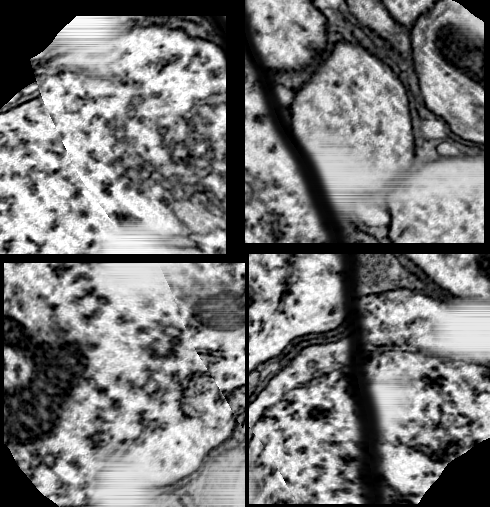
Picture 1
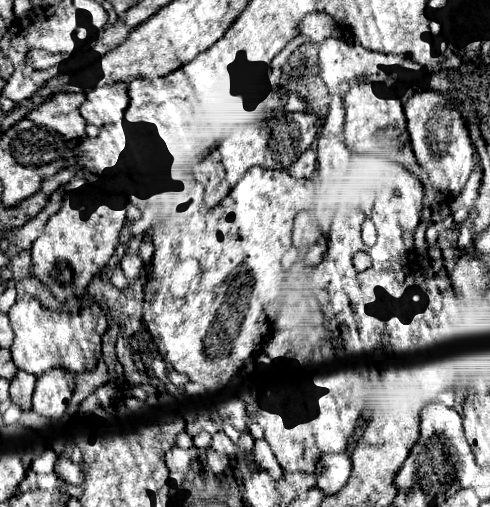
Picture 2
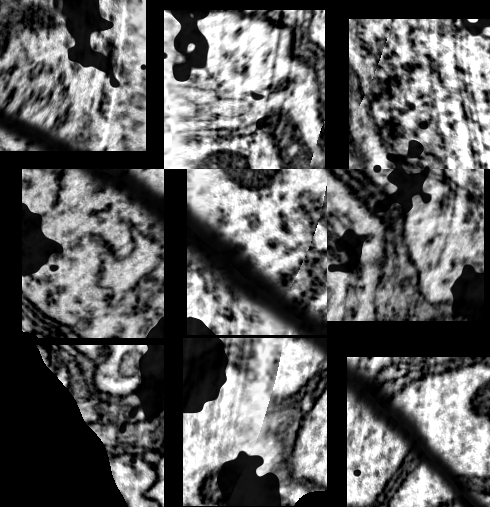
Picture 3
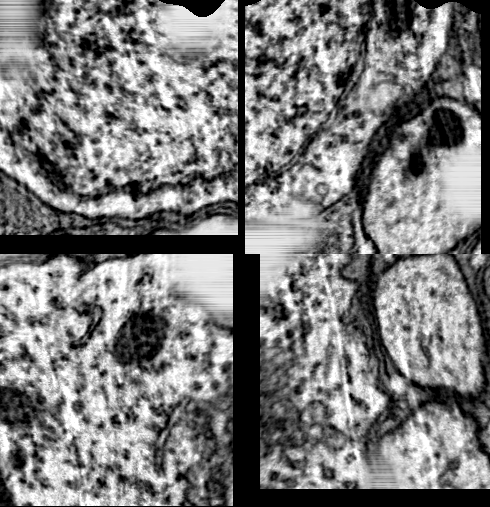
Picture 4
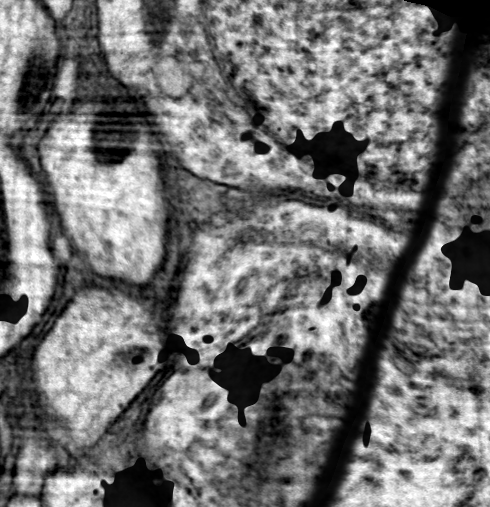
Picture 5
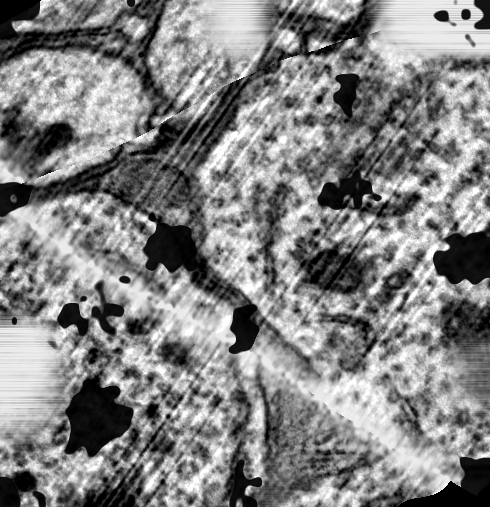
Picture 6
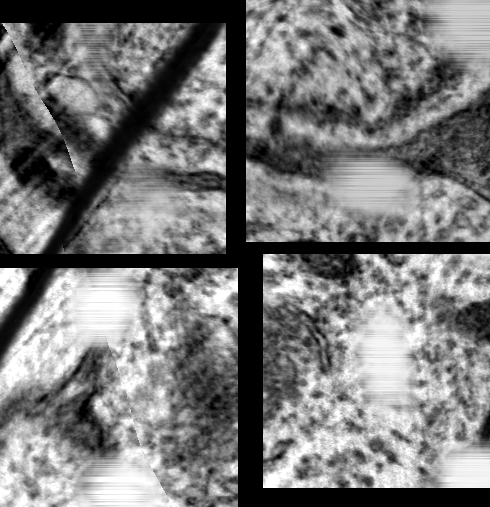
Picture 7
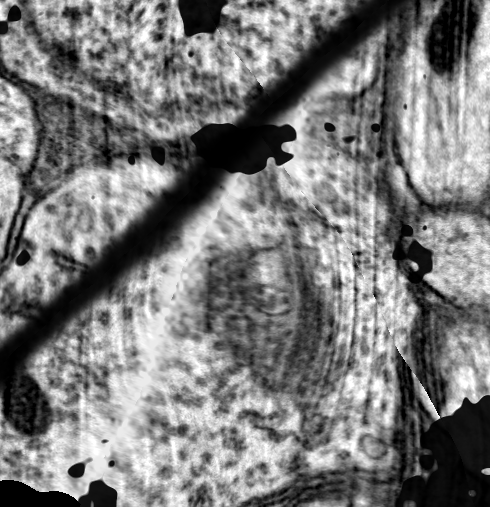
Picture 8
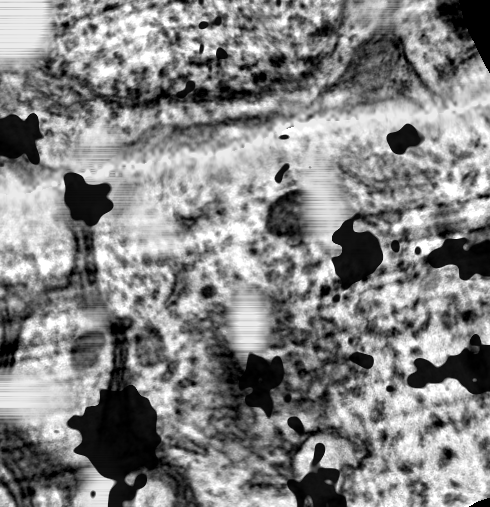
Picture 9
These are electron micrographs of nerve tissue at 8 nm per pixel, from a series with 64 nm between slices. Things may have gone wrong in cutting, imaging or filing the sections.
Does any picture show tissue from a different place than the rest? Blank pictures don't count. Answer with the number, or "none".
2

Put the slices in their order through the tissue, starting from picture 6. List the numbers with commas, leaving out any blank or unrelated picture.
6, 1, 4, 7, 8, 3, 5, 9

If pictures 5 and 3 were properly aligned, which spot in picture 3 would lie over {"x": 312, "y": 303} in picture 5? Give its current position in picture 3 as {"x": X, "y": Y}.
{"x": 297, "y": 234}

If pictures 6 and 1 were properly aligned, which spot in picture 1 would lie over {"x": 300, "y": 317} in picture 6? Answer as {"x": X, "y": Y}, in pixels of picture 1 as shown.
{"x": 240, "y": 358}

